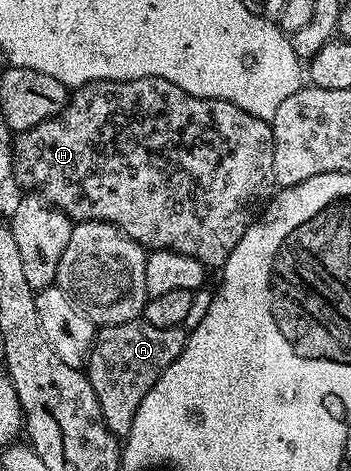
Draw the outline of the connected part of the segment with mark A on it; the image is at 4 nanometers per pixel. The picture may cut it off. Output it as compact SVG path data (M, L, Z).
M142 319L105 325L96 332L95 344L87 354L85 372L99 400L108 431L120 439L126 438L137 407L141 407L157 379L183 353L188 336L188 330L183 327L153 327Z

